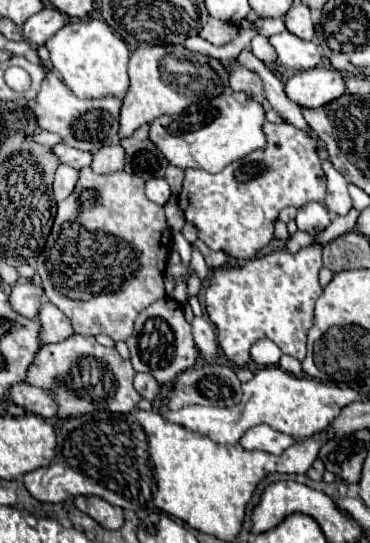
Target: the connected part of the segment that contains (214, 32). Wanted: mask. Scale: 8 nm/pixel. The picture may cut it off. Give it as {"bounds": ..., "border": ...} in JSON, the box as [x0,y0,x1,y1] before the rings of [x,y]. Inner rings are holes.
{"bounds":[199,19,239,47],"border":[[[209,19],[207,25],[203,27],[203,31],[201,31],[199,35],[201,35],[205,41],[221,47],[221,45],[233,41],[233,39],[239,35],[239,29],[237,29],[233,23],[229,23],[229,21]]]}

